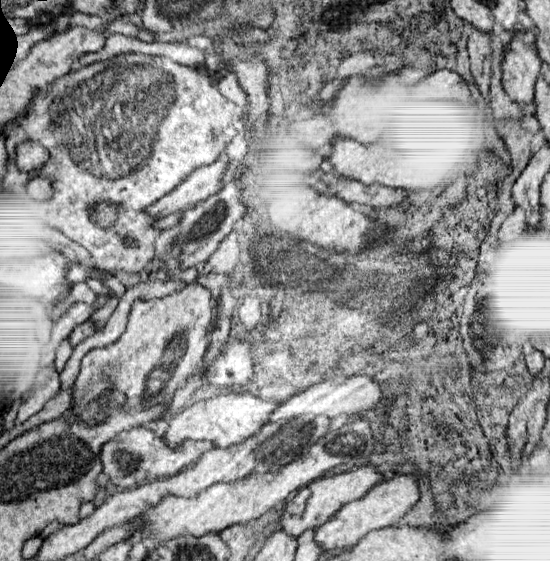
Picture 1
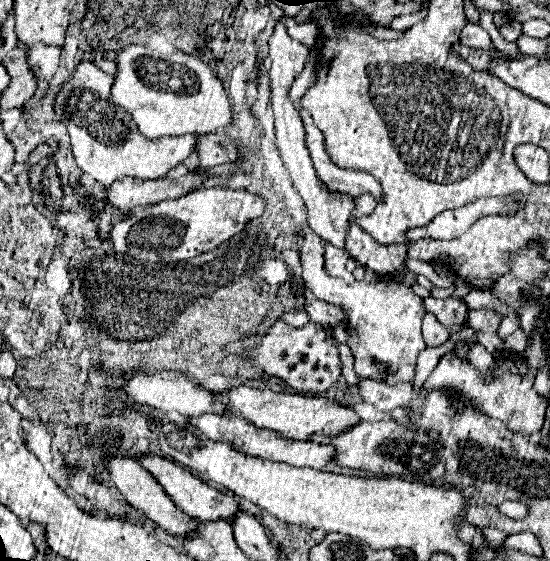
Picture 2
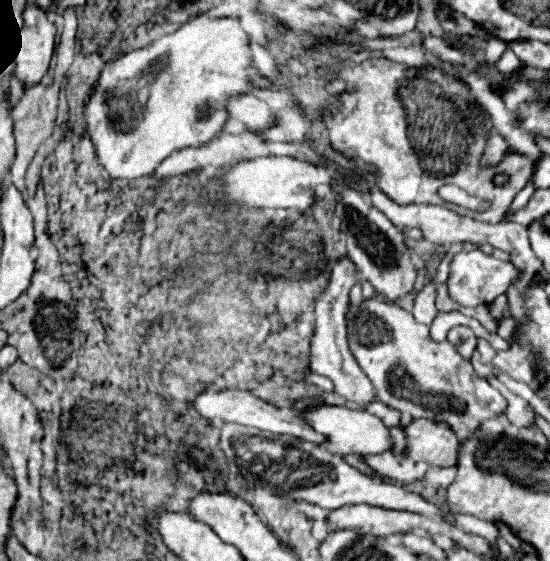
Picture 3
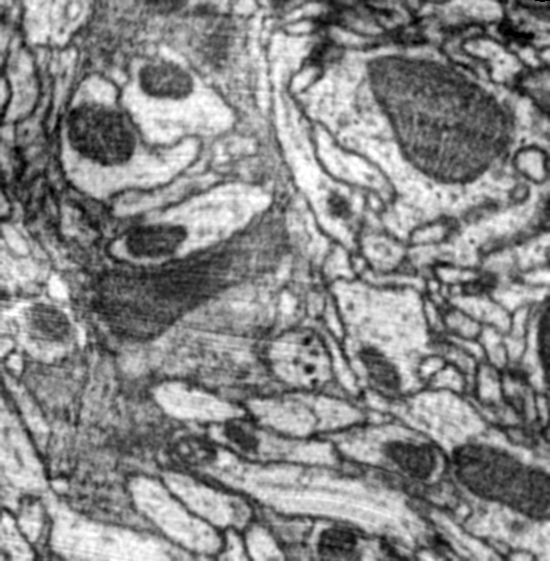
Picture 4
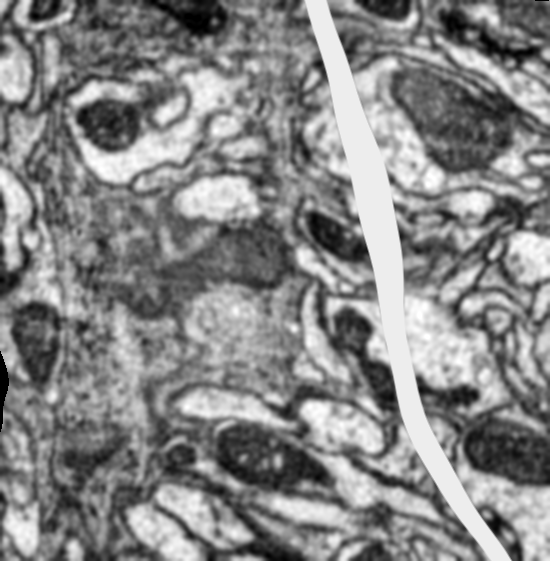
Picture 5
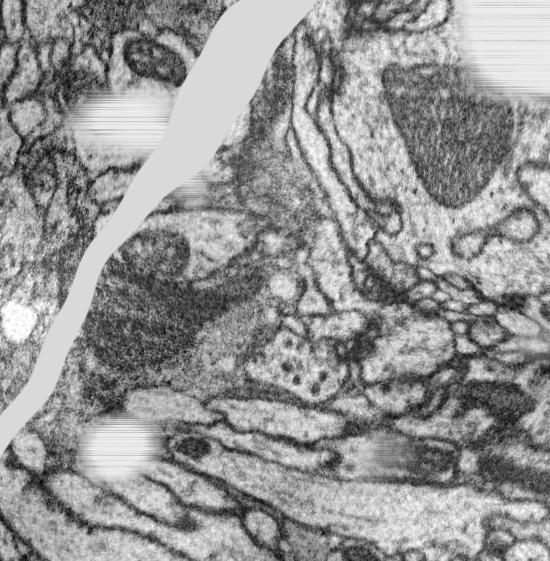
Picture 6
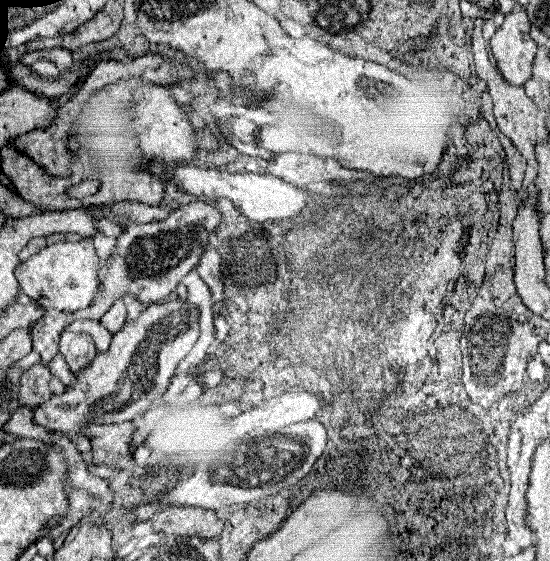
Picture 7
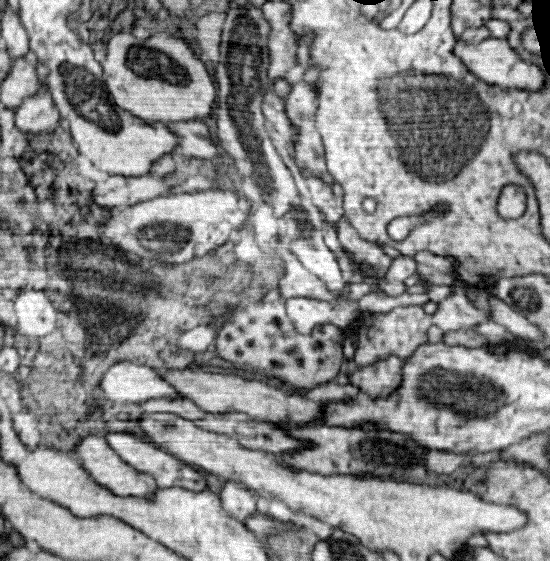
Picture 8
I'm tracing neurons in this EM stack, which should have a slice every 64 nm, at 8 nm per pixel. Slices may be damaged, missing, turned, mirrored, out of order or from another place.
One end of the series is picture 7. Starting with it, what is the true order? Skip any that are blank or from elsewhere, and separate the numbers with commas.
7, 3, 5, 1, 4, 2, 6, 8

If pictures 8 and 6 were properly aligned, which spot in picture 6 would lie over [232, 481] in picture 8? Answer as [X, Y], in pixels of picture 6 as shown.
[252, 495]

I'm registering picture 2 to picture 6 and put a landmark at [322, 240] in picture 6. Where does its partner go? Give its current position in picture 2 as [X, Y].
[294, 220]

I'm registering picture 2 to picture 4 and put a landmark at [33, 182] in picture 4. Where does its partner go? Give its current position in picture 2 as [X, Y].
[45, 160]

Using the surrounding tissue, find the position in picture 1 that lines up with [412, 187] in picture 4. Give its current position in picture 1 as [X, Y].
[144, 192]

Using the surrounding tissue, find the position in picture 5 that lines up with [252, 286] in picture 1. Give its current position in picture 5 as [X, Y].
[277, 285]

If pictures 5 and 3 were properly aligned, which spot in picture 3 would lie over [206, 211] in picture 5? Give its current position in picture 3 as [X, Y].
[241, 199]

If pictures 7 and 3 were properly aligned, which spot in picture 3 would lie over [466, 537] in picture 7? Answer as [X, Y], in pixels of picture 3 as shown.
[83, 541]

